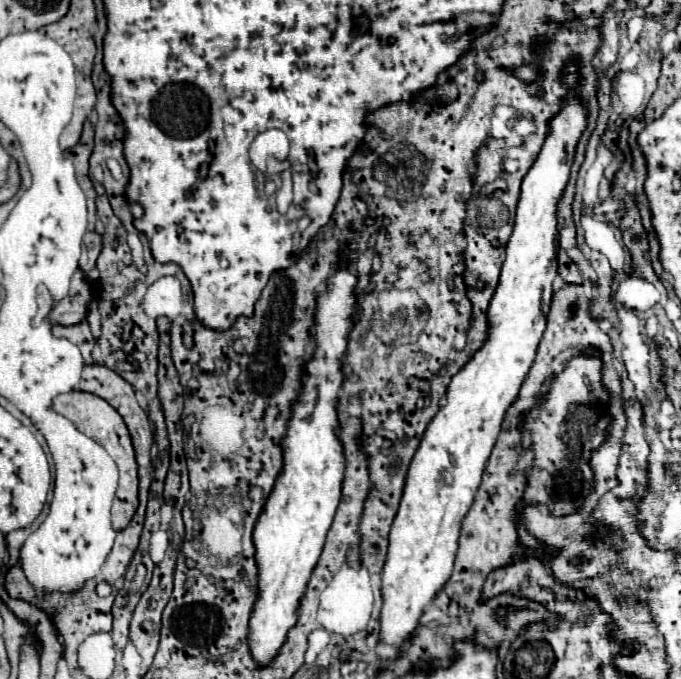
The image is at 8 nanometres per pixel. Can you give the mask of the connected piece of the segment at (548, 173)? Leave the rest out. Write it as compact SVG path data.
M567 65L563 75L563 87L567 91L567 105L559 111L555 119L549 123L549 137L545 139L545 145L529 169L529 173L523 179L521 185L521 197L517 203L517 215L513 225L513 235L507 243L507 257L501 269L499 285L489 301L487 307L487 341L481 345L481 349L475 351L475 355L469 359L469 363L451 379L447 387L447 405L439 409L439 413L429 423L421 445L409 465L401 505L397 511L397 517L391 527L389 535L389 553L383 567L383 607L381 607L381 633L379 643L391 645L393 649L403 649L409 645L411 635L419 627L419 619L425 611L425 607L437 597L437 593L443 589L443 585L449 581L453 573L453 561L457 553L457 541L461 533L461 521L467 515L475 491L481 483L481 475L485 469L485 463L491 455L491 449L495 445L495 439L501 431L503 417L511 403L517 399L519 389L529 373L529 367L535 361L535 351L541 341L541 335L545 331L545 319L551 303L551 283L557 275L557 249L559 249L559 235L557 235L557 201L563 193L569 171L573 163L573 153L577 147L577 141L585 129L585 107L575 99L575 83L579 79L577 67Z

